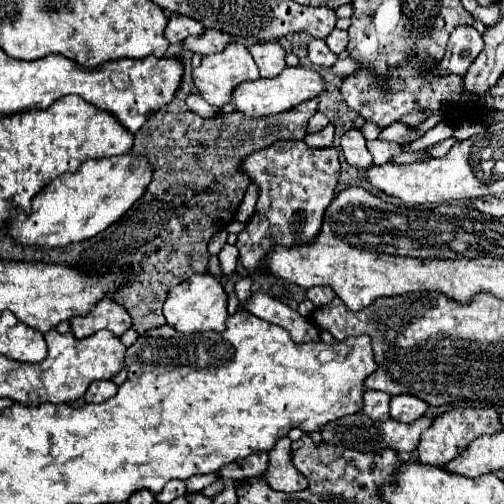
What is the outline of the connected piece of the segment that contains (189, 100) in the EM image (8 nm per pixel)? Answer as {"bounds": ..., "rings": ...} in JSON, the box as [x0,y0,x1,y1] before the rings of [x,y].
{"bounds":[186,95,220,119],"rings":[[[188,95],[188,97],[186,97],[186,105],[188,105],[188,109],[190,109],[192,113],[196,113],[196,115],[200,115],[200,117],[204,117],[204,119],[218,115],[218,111],[220,111],[220,109],[204,103],[204,99],[200,99],[200,95]]]}

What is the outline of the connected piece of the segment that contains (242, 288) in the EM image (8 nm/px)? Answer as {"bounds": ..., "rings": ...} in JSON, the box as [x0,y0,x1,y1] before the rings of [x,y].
{"bounds":[234,275,252,303],"rings":[[[248,275],[248,277],[240,277],[240,279],[236,281],[234,289],[236,289],[236,295],[238,295],[238,299],[240,299],[242,303],[246,303],[246,299],[252,295],[250,287],[252,287],[252,277],[250,277],[250,275]]]}

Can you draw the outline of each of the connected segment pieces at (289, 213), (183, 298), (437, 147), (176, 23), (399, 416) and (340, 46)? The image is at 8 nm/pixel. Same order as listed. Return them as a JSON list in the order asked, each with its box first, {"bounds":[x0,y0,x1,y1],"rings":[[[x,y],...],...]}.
[{"bounds":[238,141,340,271],"rings":[[[278,141],[264,151],[256,151],[244,159],[244,171],[252,183],[260,185],[260,195],[252,219],[238,235],[240,263],[248,271],[260,269],[260,257],[274,245],[302,245],[310,243],[320,231],[322,217],[340,175],[340,161],[336,149],[312,149],[304,141]]]},{"bounds":[164,275,226,333],"rings":[[[192,275],[192,279],[174,287],[164,301],[164,319],[180,333],[200,333],[200,331],[224,331],[226,327],[226,291],[222,283],[210,275]]]},{"bounds":[427,137,459,158],"rings":[[[451,137],[449,139],[446,139],[435,144],[434,146],[431,147],[431,150],[427,158],[440,158],[445,156],[451,149],[451,147],[458,142],[459,140],[455,139],[454,137]]]},{"bounds":[166,15,204,43],"rings":[[[172,15],[166,27],[166,39],[170,43],[180,43],[190,35],[202,35],[204,25],[196,23],[196,19],[188,19],[184,15]]]},{"bounds":[390,395,428,423],"rings":[[[396,395],[392,397],[392,403],[390,403],[392,419],[402,421],[402,423],[412,423],[420,419],[426,413],[426,409],[428,409],[428,403],[410,395]]]},{"bounds":[326,29,348,55],"rings":[[[334,29],[334,31],[328,35],[326,43],[328,43],[328,47],[330,47],[332,53],[340,55],[340,53],[346,49],[346,45],[348,45],[348,33],[346,33],[346,31],[340,31],[340,29]]]}]

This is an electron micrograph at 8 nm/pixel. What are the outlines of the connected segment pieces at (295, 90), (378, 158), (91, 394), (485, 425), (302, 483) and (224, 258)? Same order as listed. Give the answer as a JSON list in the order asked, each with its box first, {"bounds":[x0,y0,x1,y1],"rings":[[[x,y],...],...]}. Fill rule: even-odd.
[{"bounds":[232,65,326,117],"rings":[[[298,65],[298,67],[286,67],[278,77],[272,77],[272,79],[258,79],[258,81],[240,83],[232,93],[232,103],[244,115],[266,117],[266,115],[276,115],[276,113],[290,111],[298,103],[320,97],[324,91],[326,91],[326,81],[322,79],[322,75],[314,69],[304,69],[304,67]]]},{"bounds":[368,139,404,165],"rings":[[[374,139],[374,141],[368,141],[368,151],[372,153],[374,163],[376,163],[376,165],[382,165],[382,163],[386,163],[390,157],[394,157],[394,155],[402,153],[402,151],[404,151],[404,145]]]},{"bounds":[84,381,116,403],"rings":[[[94,381],[88,391],[84,393],[84,401],[86,403],[102,403],[106,399],[110,399],[112,395],[116,395],[116,385],[112,381]]]},{"bounds":[418,406,502,465],"rings":[[[472,406],[458,407],[440,415],[422,435],[420,445],[418,445],[418,459],[422,463],[430,463],[430,465],[446,465],[450,463],[456,455],[460,455],[476,437],[480,435],[488,435],[488,433],[496,433],[500,431],[502,425],[498,421],[498,413],[491,406],[484,406],[484,409],[472,409]]]},{"bounds":[262,437,308,493],"rings":[[[284,437],[276,443],[276,447],[272,449],[272,455],[270,455],[268,469],[262,475],[264,481],[270,483],[272,489],[284,491],[284,493],[302,491],[308,485],[304,475],[300,475],[294,469],[294,463],[292,463],[292,457],[290,457],[290,445],[292,445],[292,441],[288,437]]]},{"bounds":[218,245,238,275],"rings":[[[224,245],[224,249],[220,251],[218,255],[220,259],[220,269],[222,269],[222,275],[232,275],[236,271],[236,265],[238,265],[238,249],[234,245]]]}]

